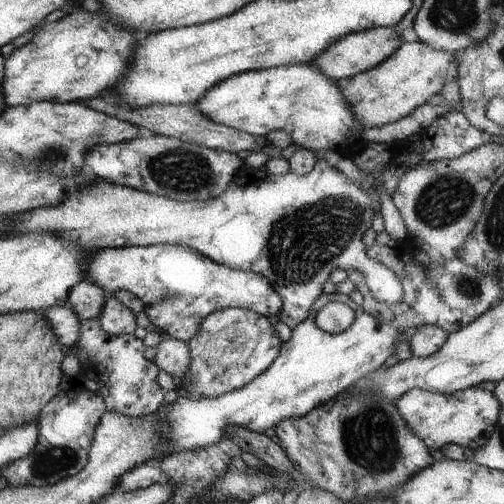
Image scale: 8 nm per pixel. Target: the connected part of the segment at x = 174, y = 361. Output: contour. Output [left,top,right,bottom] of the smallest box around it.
[153,336,190,383]

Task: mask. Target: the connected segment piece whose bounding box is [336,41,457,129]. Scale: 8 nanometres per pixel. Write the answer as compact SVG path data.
M420 41L401 44L384 62L360 74L336 82L356 120L364 128L381 127L407 117L413 110L442 92L444 83L457 78L457 60L450 51L439 51Z

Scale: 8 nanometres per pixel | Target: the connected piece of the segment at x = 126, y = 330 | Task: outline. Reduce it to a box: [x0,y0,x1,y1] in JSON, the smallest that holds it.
[97,295,136,334]

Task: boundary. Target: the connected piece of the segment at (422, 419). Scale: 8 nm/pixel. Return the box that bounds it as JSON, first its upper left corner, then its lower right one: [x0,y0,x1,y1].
[393,386,502,450]

